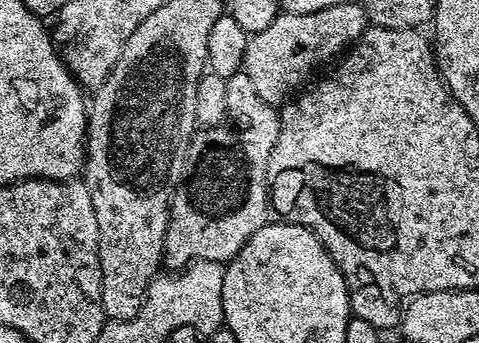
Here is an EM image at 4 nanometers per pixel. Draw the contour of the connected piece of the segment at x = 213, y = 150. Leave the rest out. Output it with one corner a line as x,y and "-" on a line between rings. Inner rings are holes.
242,70
227,79
227,116
214,128
202,127
194,132
187,150
185,178
177,188
169,206
169,225
165,235
164,267
180,270
194,260
228,262
270,219
269,175
267,162
279,138
281,117
274,105
263,102
251,78

